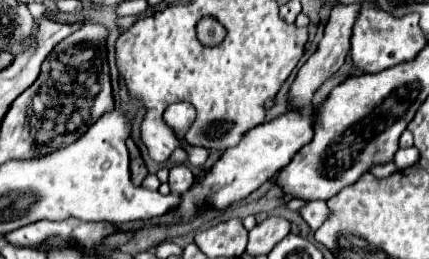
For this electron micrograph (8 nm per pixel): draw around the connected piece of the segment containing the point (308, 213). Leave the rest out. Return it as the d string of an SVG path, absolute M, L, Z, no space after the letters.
M309 201L299 213L301 213L301 217L305 219L305 223L307 223L313 231L317 231L317 229L325 223L325 219L329 217L329 207L327 207L325 201Z

